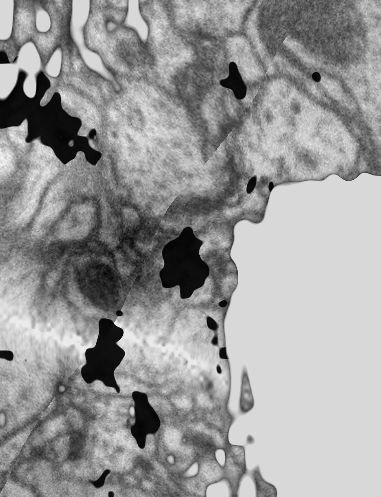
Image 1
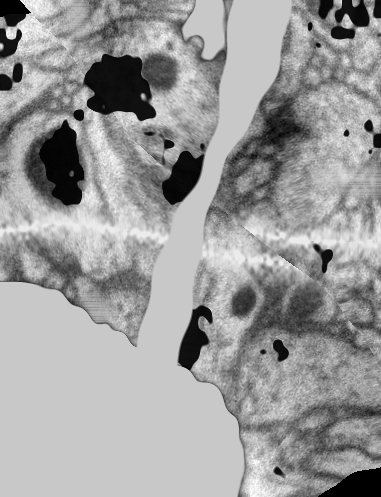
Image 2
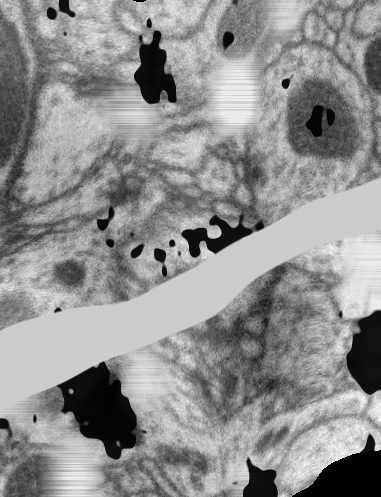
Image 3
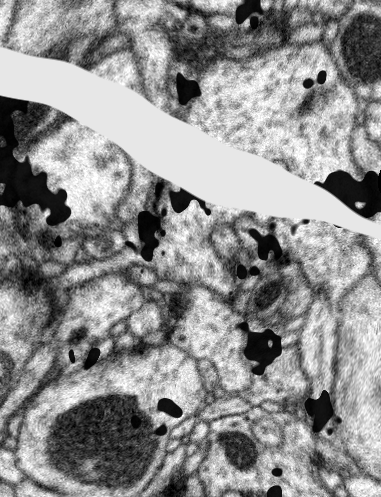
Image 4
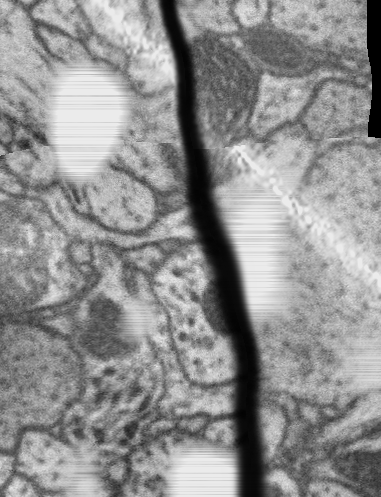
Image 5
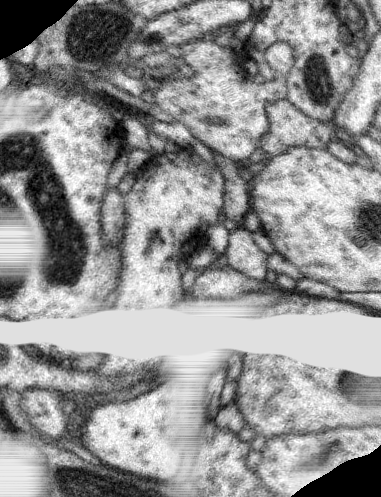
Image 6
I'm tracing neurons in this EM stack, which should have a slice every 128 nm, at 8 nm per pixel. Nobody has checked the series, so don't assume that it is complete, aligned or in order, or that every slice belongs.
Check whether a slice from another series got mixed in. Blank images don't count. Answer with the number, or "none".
5

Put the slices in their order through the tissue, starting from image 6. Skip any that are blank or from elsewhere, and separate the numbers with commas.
6, 3, 4, 1, 2

